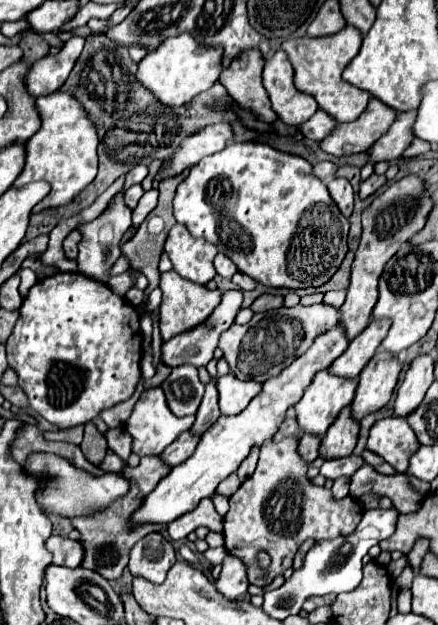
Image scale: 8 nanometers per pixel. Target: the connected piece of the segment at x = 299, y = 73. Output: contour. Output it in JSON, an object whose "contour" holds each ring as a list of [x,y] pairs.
{"contour":[[[345,25],[343,31],[337,31],[329,37],[301,37],[301,39],[287,39],[281,43],[281,49],[289,55],[289,61],[295,69],[295,87],[303,93],[309,93],[317,99],[319,109],[333,115],[339,123],[343,121],[355,121],[367,107],[371,95],[353,87],[351,83],[343,81],[341,73],[351,63],[351,59],[359,53],[363,35],[357,31],[357,27]]]}

